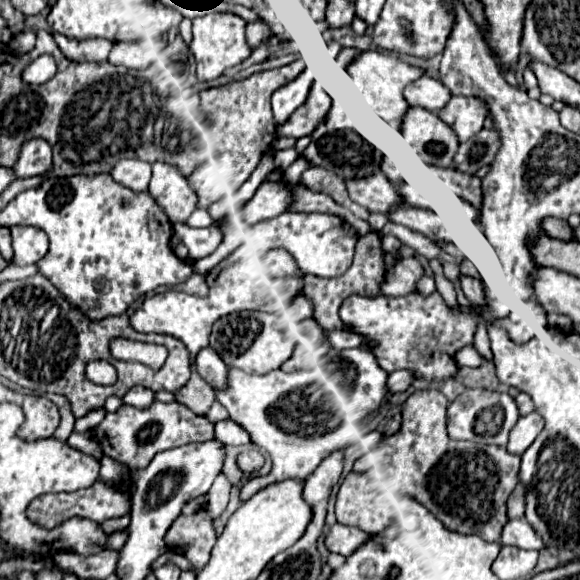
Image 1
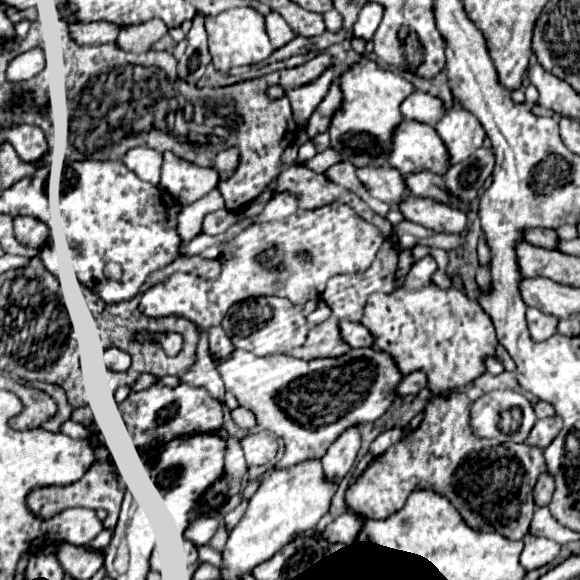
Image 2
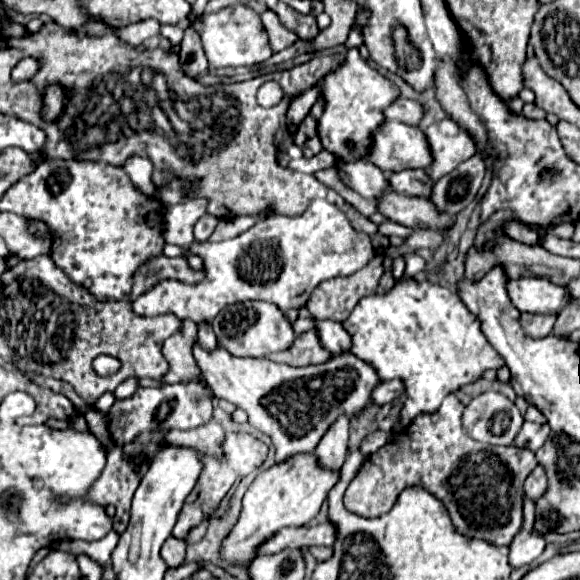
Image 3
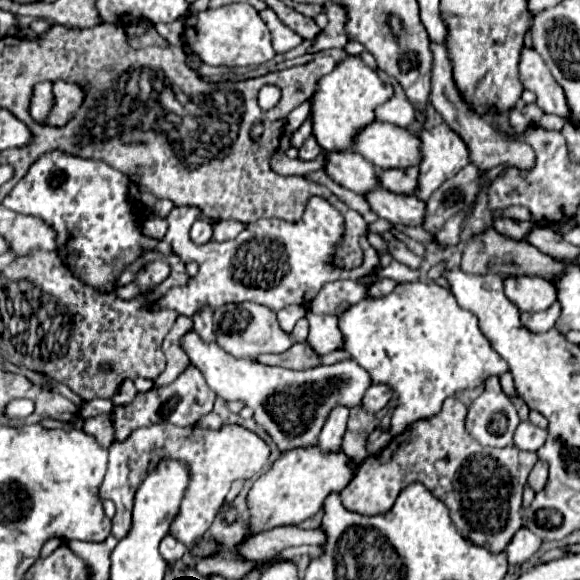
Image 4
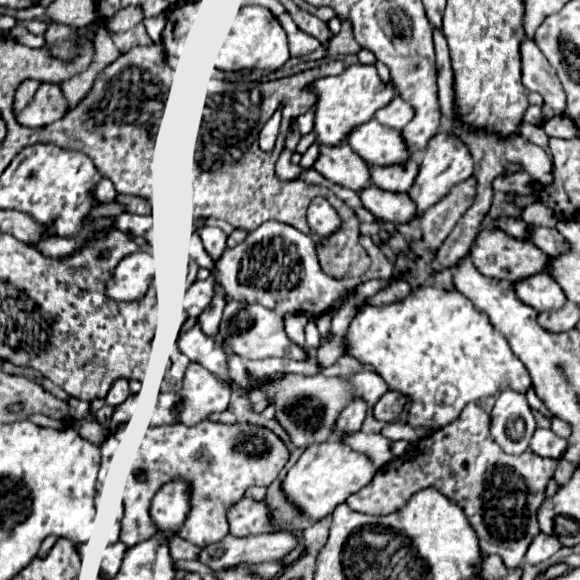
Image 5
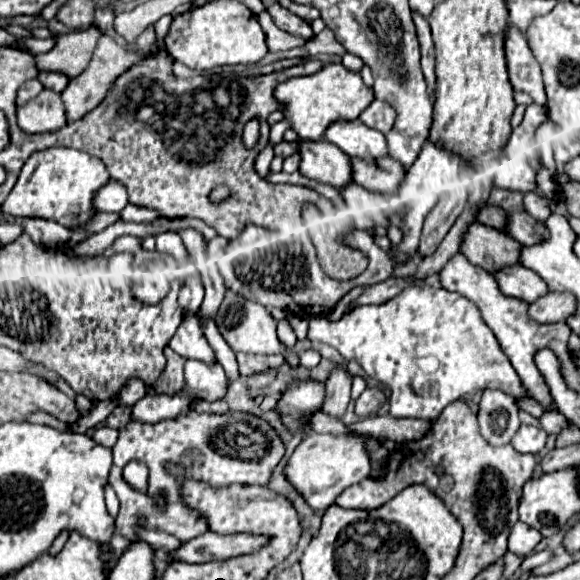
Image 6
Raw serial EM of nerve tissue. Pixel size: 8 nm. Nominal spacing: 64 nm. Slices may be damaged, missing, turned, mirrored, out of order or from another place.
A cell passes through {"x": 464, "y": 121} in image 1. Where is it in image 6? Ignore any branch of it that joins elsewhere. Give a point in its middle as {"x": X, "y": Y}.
{"x": 435, "y": 173}

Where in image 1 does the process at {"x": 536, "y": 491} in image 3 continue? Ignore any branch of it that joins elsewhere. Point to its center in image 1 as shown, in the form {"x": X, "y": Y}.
{"x": 516, "y": 501}

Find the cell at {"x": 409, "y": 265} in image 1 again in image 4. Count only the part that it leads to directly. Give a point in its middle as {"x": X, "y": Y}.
{"x": 401, "y": 253}

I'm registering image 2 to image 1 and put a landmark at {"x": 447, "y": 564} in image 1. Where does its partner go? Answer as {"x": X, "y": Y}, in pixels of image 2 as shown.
{"x": 471, "y": 560}

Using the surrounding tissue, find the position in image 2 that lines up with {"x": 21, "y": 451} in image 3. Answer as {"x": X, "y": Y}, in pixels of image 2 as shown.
{"x": 10, "y": 453}

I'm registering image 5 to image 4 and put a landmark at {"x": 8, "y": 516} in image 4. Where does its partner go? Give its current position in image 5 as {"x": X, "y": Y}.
{"x": 3, "y": 515}

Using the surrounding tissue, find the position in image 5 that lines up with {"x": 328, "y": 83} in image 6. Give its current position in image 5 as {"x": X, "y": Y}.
{"x": 344, "y": 83}

